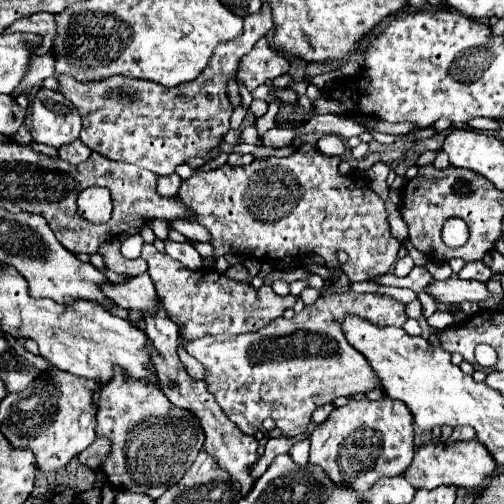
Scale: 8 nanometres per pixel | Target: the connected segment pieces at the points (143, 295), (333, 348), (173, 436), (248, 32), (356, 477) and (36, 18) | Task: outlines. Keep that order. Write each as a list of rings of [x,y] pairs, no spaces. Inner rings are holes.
[[[148,272],[142,276],[130,278],[130,282],[106,284],[102,290],[110,300],[114,300],[124,310],[138,310],[140,314],[150,314],[150,316],[158,312],[160,300]]]
[[[342,292],[342,294],[320,294],[318,300],[310,306],[304,306],[300,314],[292,320],[276,318],[268,326],[250,334],[222,334],[222,336],[204,336],[186,344],[186,352],[194,356],[206,368],[206,386],[216,396],[216,402],[224,410],[224,414],[244,432],[254,436],[264,418],[272,418],[284,436],[296,436],[306,432],[308,422],[316,408],[334,402],[340,396],[366,394],[378,388],[378,376],[370,368],[366,356],[362,356],[354,346],[348,344],[342,332],[342,320],[346,316],[360,316],[370,320],[376,326],[404,326],[408,320],[406,304],[398,302],[388,294],[358,294],[358,292]]]
[[[116,368],[114,380],[102,386],[102,400],[96,414],[96,434],[112,440],[112,452],[102,464],[114,488],[146,492],[158,500],[166,488],[178,484],[204,448],[204,432],[192,412],[174,406],[160,388],[142,380],[126,380]]]
[[[262,4],[260,12],[256,12],[250,18],[248,16],[244,18],[244,34],[242,36],[216,48],[214,58],[210,60],[210,64],[202,72],[202,76],[198,76],[194,82],[178,84],[174,88],[154,84],[152,80],[132,80],[126,76],[108,76],[102,80],[86,80],[86,84],[82,84],[80,80],[70,80],[70,76],[58,76],[60,94],[66,96],[82,116],[80,140],[90,150],[104,154],[110,160],[122,160],[128,164],[136,164],[136,166],[152,170],[160,176],[174,174],[176,168],[180,164],[186,164],[188,158],[206,156],[210,150],[220,146],[222,136],[230,130],[230,116],[234,112],[234,106],[228,100],[226,86],[228,86],[228,80],[236,78],[238,60],[242,60],[242,56],[246,52],[250,52],[252,44],[256,44],[258,38],[266,36],[272,30],[272,26],[274,26],[274,20],[272,20],[272,12],[270,12],[270,4]]]
[[[380,398],[376,402],[370,400],[352,400],[346,406],[334,408],[326,422],[322,422],[312,434],[310,434],[310,464],[320,466],[334,484],[346,484],[346,488],[362,494],[366,488],[372,488],[372,484],[384,476],[402,476],[406,468],[410,466],[414,456],[414,428],[412,428],[412,416],[406,404],[390,398]]]
[[[40,12],[40,14],[34,14],[34,16],[28,16],[24,20],[18,20],[14,22],[6,32],[32,32],[32,34],[40,34],[44,38],[38,54],[46,54],[52,44],[54,44],[54,16],[48,14],[48,12]]]

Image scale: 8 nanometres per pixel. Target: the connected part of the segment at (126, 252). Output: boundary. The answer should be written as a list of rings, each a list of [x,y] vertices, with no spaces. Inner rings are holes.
[[[140,234],[126,236],[121,241],[120,251],[125,258],[136,259],[141,256],[144,240]]]

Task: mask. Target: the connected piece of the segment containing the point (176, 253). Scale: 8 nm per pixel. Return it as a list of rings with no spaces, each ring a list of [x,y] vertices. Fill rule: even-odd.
[[[166,240],[166,254],[170,254],[174,260],[182,262],[190,270],[200,270],[202,268],[200,254],[188,242],[172,242],[172,240]]]

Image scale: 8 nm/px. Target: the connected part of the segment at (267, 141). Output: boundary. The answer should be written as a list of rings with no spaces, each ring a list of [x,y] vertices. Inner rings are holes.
[[[272,128],[262,136],[262,144],[264,146],[272,146],[272,148],[284,148],[290,146],[296,138],[296,130],[282,130],[282,128]]]

